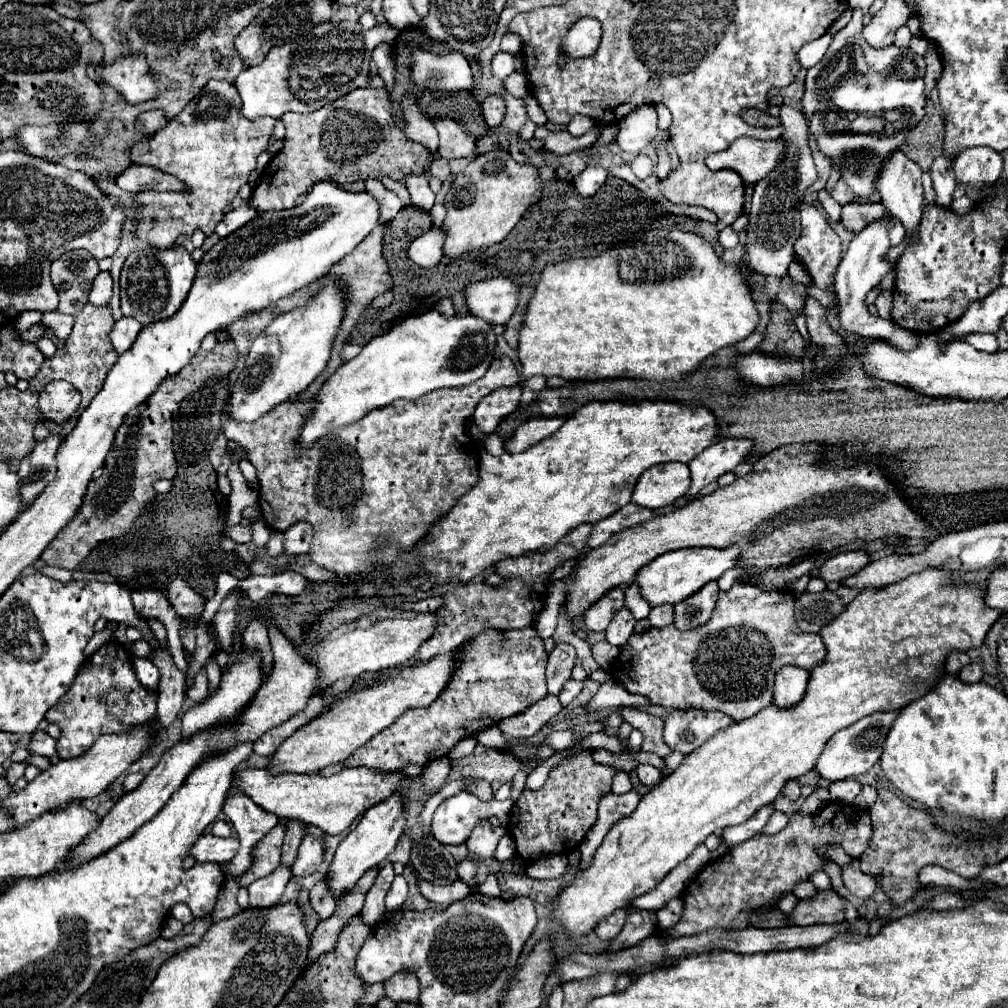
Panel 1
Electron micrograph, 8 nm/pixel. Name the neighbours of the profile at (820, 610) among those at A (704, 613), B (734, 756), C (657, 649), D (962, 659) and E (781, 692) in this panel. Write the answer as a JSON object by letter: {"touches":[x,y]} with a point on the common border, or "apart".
{"A":"apart","B":{"touches":[832,619]},"C":{"touches":[797,622]},"D":"apart","E":"apart"}

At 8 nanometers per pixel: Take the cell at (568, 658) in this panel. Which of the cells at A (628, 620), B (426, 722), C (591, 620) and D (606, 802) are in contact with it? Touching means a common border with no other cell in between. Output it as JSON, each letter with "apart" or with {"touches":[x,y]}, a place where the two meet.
{"A":"apart","B":{"touches":[544,675]},"C":"apart","D":"apart"}

